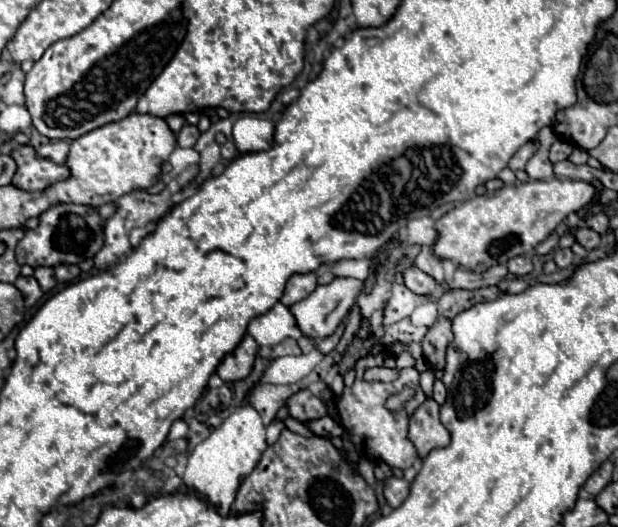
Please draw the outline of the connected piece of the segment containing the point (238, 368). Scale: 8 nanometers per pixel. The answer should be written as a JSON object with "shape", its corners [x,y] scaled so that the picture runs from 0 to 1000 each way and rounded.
{"shape":[[[396,636],[393,647],[380,658],[380,666],[361,677],[351,708],[361,723],[390,723],[406,708],[413,677],[416,677],[416,651],[406,636]]]}

